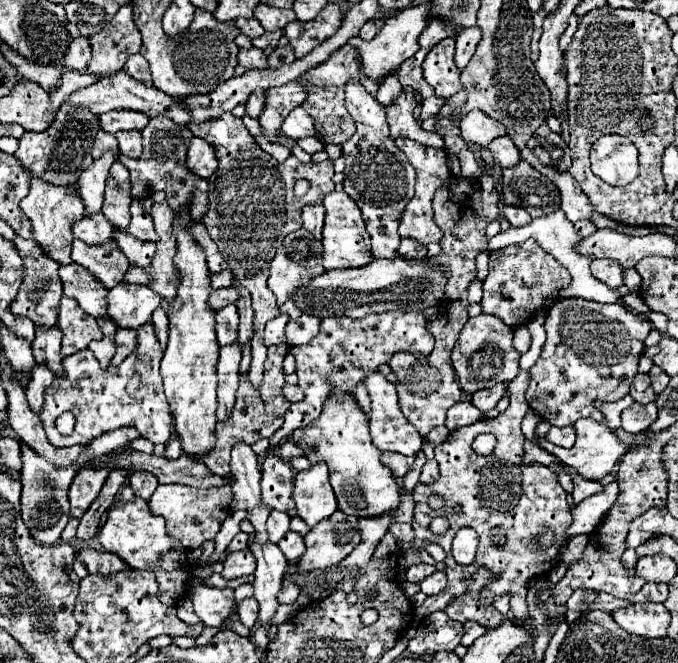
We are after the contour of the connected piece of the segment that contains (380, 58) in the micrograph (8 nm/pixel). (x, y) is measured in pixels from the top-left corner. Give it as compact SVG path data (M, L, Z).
M429 2L425 4L419 4L419 6L411 6L411 8L405 8L405 10L399 10L395 16L387 18L387 22L383 24L381 32L365 42L361 40L359 36L353 36L349 40L351 46L355 46L359 52L361 52L361 58L363 58L363 66L365 66L365 74L371 78L371 80L379 80L383 78L383 74L389 74L391 70L397 70L397 66L411 58L417 50L419 50L419 36L423 34L423 30L427 28L429 24L429 12L431 12L431 6Z

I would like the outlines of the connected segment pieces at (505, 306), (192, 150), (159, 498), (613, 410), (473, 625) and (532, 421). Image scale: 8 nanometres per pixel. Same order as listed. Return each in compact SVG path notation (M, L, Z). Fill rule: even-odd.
M533 238L507 246L489 254L489 274L483 282L483 312L501 318L507 326L527 326L543 302L557 290L567 288L571 282L569 270L561 266L551 254L547 254Z
M193 138L187 150L187 166L191 168L191 172L207 180L209 176L213 176L213 172L219 166L215 148L207 144L203 138Z
M159 484L155 494L149 500L153 514L167 520L167 534L179 540L185 548L199 548L203 542L213 540L219 532L223 520L229 516L231 504L231 486L213 486L213 488L193 488L183 484Z
M627 394L627 396L623 396L621 400L617 400L617 402L609 402L607 406L603 406L603 416L607 418L607 424L609 424L609 428L611 430L617 430L619 426L621 426L621 412L625 410L625 408L629 408L631 404L633 404L635 400L631 398L631 394Z
M465 622L463 628L465 628L465 634L461 638L461 644L463 646L471 646L479 636L483 636L487 632L487 628L485 626L479 626L477 622Z
M529 410L527 416L523 418L523 434L525 434L529 440L535 436L535 426L537 426L537 422L539 422L539 416L535 416L535 412Z

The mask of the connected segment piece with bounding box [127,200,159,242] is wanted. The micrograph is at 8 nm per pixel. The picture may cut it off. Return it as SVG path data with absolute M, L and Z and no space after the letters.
M137 200L131 202L131 224L127 226L127 232L139 240L149 240L149 242L157 242L157 238L159 238L153 230L151 214L143 214Z

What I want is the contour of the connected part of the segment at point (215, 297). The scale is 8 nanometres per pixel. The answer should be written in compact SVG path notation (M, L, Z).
M229 286L229 288L219 288L219 290L213 290L211 292L211 298L209 298L209 304L211 308L215 310L221 310L223 306L227 304L233 304L239 300L239 292L235 286Z

